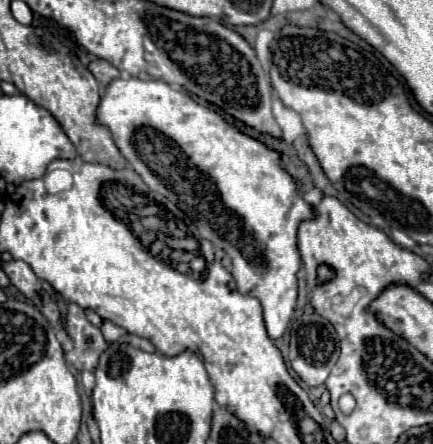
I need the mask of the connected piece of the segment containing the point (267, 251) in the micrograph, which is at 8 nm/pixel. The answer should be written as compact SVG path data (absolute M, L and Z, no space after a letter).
M120 71L120 77L111 81L105 95L101 97L101 103L99 103L99 109L97 109L97 121L105 127L111 129L113 133L113 139L115 139L115 145L119 147L121 155L127 159L127 163L141 175L141 179L149 185L149 189L153 189L155 193L167 197L171 203L175 203L193 223L195 227L199 229L201 237L211 241L213 245L221 247L229 257L231 257L231 263L233 263L233 269L231 269L231 275L237 283L237 289L243 293L243 295L253 295L261 301L263 305L263 319L265 319L265 327L267 327L267 333L271 339L279 339L283 335L283 331L287 329L291 317L293 317L293 311L295 311L295 301L297 301L297 271L301 269L301 255L299 255L299 249L297 249L297 229L299 229L299 223L303 219L313 219L315 217L315 209L313 205L309 205L301 195L299 195L299 185L297 181L283 169L281 165L281 153L267 147L265 143L261 143L259 139L253 139L241 131L237 131L231 123L227 123L217 111L213 111L211 107L207 105L201 105L197 103L187 91L183 89L177 89L165 81L141 81L139 73L133 77L125 71Z

